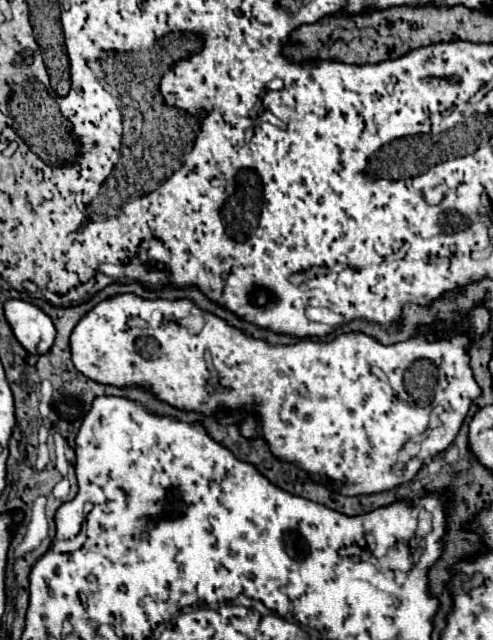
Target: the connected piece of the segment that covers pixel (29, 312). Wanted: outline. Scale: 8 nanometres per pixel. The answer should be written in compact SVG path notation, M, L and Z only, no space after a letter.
M23 299L5 303L5 317L19 343L33 355L47 353L55 341L55 325L47 313Z

